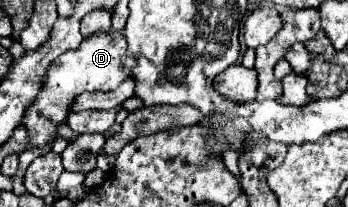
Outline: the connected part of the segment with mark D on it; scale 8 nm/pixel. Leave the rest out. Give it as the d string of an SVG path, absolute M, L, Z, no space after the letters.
M123 30L121 32L97 32L81 42L77 50L65 52L57 58L57 64L49 68L49 76L45 76L45 88L37 94L37 100L29 106L29 112L23 116L23 124L29 130L31 146L43 146L57 138L57 124L63 122L69 114L69 104L75 96L85 92L107 92L119 88L129 76L131 70L137 66L137 58L127 54L127 40Z

